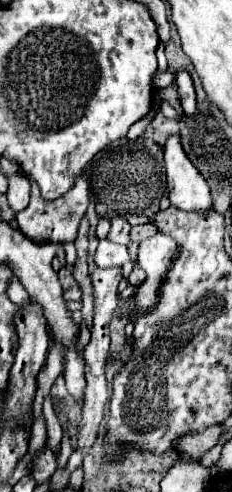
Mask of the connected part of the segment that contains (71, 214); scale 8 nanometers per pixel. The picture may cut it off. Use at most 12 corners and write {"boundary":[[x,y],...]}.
{"boundary":[[86,173],[70,193],[44,201],[32,183],[16,213],[36,243],[74,243],[88,207]]}

